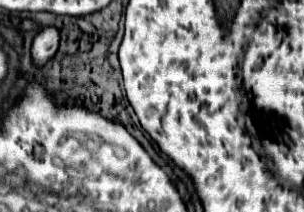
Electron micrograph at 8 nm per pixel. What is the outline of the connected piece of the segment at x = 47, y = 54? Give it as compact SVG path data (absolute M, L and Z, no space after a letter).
M44 27L32 43L32 59L36 65L44 65L54 57L60 45L60 31L56 27Z

